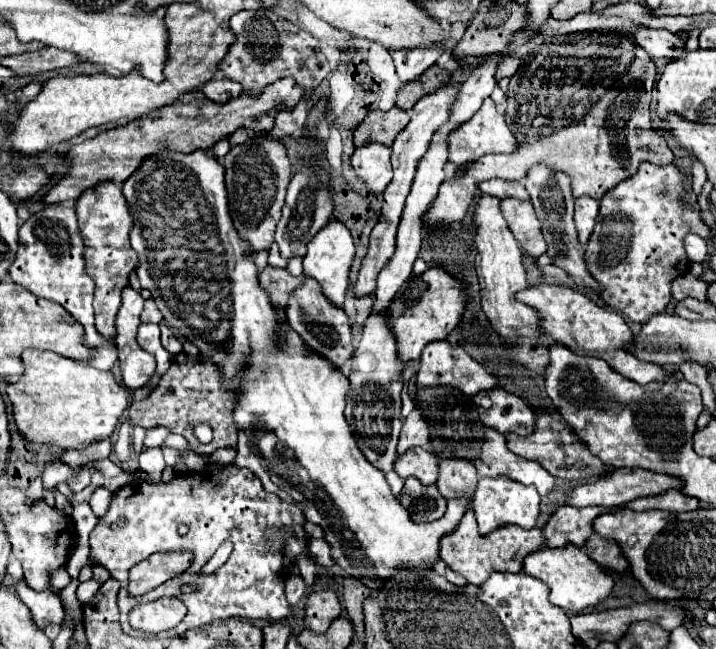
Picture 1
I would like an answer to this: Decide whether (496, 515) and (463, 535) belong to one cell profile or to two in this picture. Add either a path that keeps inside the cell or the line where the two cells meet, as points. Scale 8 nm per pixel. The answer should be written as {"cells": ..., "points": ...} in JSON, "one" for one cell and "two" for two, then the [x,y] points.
{"cells":"two","points":[[470,506],[474,509],[480,534],[483,535],[500,529],[500,526],[518,525],[526,530],[536,527]]}

